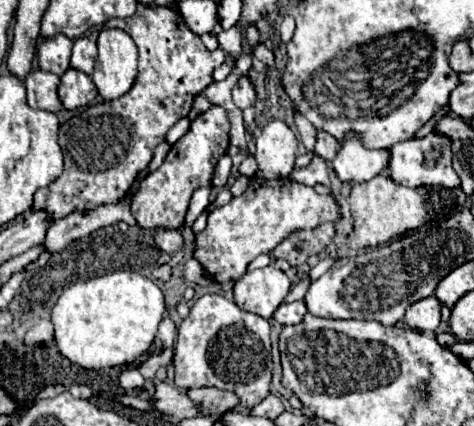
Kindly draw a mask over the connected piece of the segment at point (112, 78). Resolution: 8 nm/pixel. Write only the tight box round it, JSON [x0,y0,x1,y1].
[94,30,138,100]

